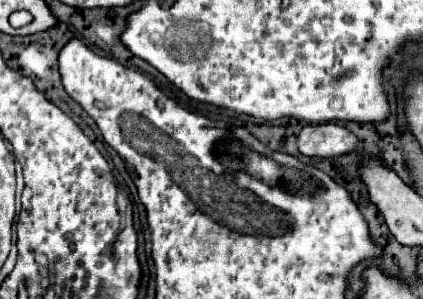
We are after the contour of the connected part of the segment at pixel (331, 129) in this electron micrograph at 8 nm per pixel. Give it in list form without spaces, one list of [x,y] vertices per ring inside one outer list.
[[[307,124],[297,136],[299,152],[305,156],[333,158],[343,156],[357,146],[357,138],[337,124]]]

